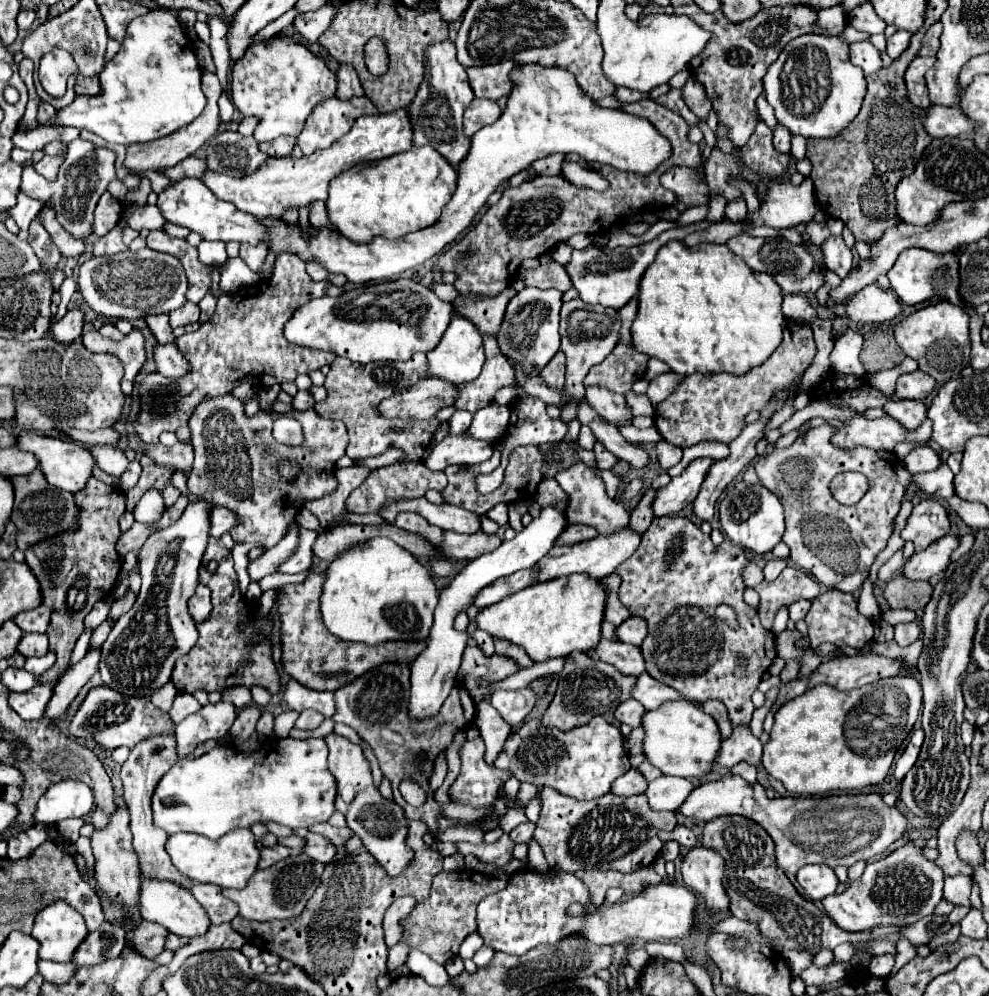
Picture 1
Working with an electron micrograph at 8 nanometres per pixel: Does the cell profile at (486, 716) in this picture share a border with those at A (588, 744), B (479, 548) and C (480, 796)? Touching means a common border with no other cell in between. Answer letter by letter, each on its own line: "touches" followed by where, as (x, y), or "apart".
A: touches (501, 748)
B: apart
C: touches (485, 753)

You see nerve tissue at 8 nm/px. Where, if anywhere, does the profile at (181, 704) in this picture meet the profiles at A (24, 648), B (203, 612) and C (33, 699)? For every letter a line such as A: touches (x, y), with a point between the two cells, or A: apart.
A: apart
B: apart
C: apart

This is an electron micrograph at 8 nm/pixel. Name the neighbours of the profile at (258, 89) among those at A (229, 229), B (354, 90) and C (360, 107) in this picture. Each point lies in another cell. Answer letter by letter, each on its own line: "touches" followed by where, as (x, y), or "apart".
A: apart
B: touches (336, 84)
C: touches (310, 113)

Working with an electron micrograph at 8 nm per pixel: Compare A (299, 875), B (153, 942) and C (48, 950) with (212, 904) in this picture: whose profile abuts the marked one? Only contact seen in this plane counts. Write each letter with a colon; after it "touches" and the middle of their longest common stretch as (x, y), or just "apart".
A: touches (230, 900)
B: apart
C: apart

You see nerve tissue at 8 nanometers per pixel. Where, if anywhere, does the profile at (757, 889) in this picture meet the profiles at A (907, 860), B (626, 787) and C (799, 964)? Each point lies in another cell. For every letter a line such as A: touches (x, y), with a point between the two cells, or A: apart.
A: touches (866, 930)
B: apart
C: touches (798, 950)

